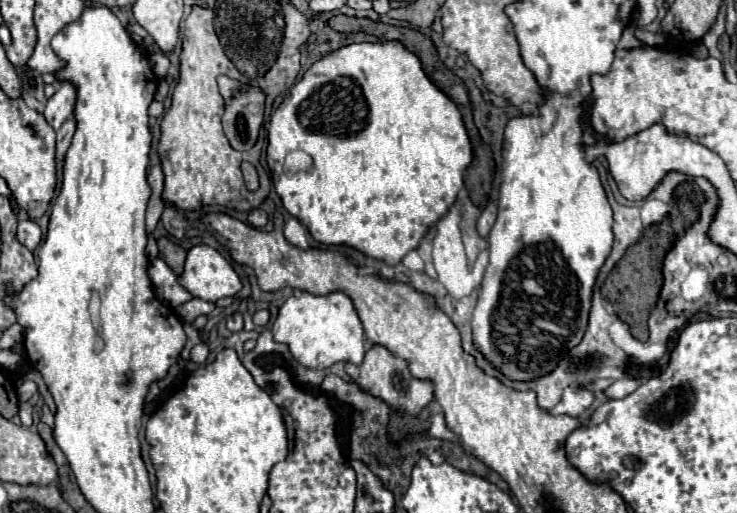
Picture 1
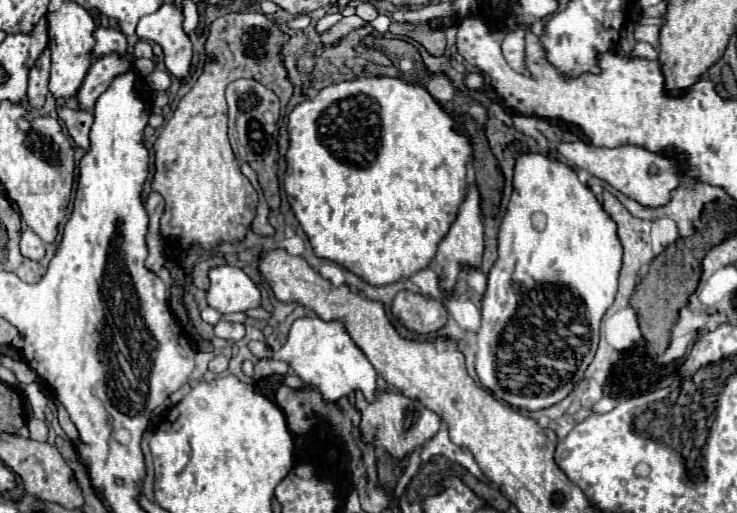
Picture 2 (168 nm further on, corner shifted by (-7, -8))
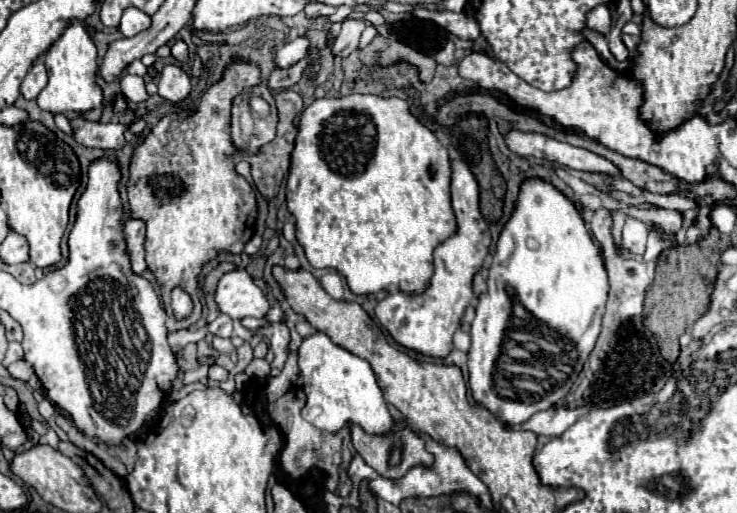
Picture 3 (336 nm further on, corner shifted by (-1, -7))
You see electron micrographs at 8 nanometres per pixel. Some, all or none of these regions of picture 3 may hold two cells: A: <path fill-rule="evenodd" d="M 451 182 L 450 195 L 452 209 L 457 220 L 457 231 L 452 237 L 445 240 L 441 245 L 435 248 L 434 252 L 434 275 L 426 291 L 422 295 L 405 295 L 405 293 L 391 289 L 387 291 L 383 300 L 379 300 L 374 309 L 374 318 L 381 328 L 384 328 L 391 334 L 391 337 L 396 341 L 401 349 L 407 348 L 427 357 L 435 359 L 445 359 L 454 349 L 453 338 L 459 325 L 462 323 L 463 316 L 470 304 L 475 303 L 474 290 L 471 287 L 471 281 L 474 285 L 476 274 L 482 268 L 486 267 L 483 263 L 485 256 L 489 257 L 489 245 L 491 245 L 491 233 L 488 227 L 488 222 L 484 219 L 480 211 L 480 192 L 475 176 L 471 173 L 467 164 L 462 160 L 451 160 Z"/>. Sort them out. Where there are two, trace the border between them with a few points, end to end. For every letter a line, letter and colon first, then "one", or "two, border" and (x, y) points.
A: one

